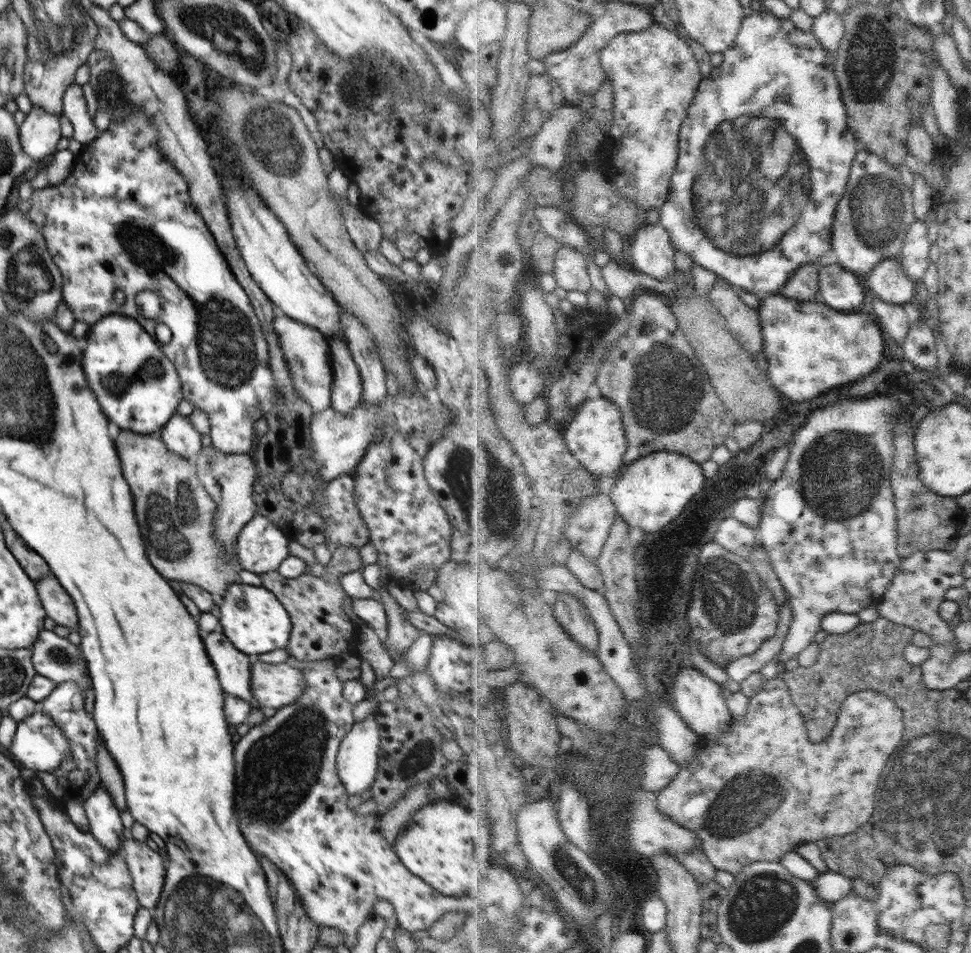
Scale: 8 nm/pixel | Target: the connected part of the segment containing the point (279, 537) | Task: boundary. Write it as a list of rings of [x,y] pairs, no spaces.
[[[254,513],[235,543],[240,568],[257,575],[277,571],[284,558],[290,556],[289,538],[268,517]]]

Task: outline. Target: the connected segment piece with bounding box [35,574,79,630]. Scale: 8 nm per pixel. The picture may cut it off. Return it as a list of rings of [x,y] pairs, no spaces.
[[[52,574],[35,582],[37,593],[48,618],[57,625],[78,630],[79,620],[72,598]]]

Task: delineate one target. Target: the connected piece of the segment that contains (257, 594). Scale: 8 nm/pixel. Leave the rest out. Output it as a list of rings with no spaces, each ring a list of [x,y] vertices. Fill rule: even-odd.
[[[236,582],[218,599],[217,618],[226,638],[240,652],[255,657],[265,652],[288,646],[291,618],[282,603],[267,588]]]

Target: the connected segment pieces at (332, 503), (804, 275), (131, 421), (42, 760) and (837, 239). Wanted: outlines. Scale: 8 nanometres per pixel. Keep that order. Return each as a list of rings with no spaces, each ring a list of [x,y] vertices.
[[[351,474],[341,475],[328,483],[324,492],[324,503],[318,506],[320,519],[315,524],[319,529],[324,530],[327,538],[327,548],[334,551],[342,546],[347,548],[358,548],[365,546],[370,539],[368,525],[364,523],[360,509],[354,501],[354,480]]]
[[[819,262],[800,268],[785,286],[788,298],[814,302],[821,296],[821,272],[825,266]]]
[[[116,314],[103,316],[100,322],[96,322],[88,334],[87,342],[86,349],[83,350],[82,369],[108,421],[118,425],[121,430],[158,434],[170,418],[177,415],[178,406],[183,399],[182,383],[175,364],[166,357],[160,343],[148,331],[144,332],[144,328],[136,320]]]
[[[35,710],[17,723],[9,748],[25,768],[52,773],[70,754],[70,741],[50,716]]]
[[[865,148],[856,157],[846,196],[840,201],[835,222],[834,251],[839,267],[867,277],[883,260],[900,257],[908,233],[916,222],[915,194],[902,179],[902,172],[888,159]]]

